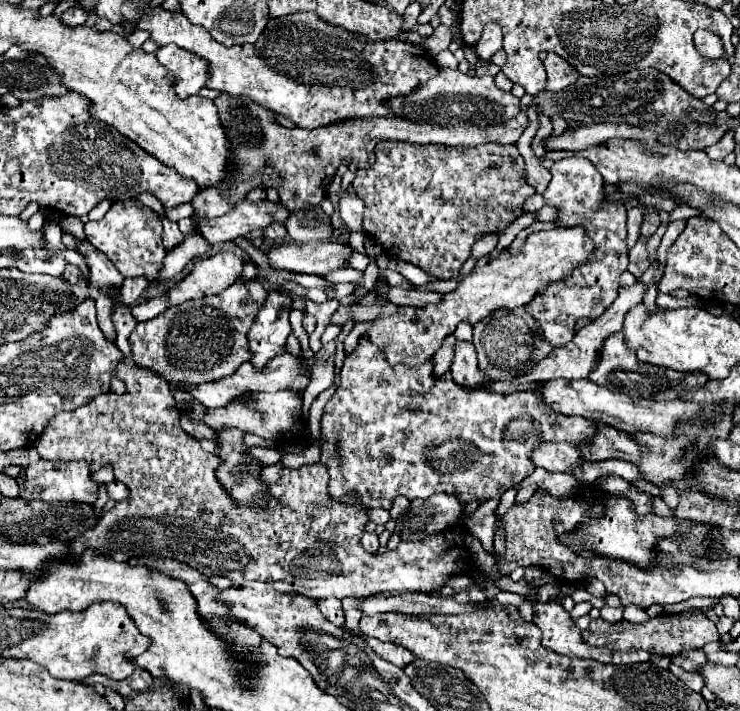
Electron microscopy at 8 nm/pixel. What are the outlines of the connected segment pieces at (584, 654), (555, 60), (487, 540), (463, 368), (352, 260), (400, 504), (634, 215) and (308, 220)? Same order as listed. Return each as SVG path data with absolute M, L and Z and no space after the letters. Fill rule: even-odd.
M535 602L533 604L533 624L543 632L541 646L553 650L557 654L565 654L571 658L591 658L597 662L621 664L621 654L593 648L581 640L579 628L573 624L569 612L559 602Z
M553 52L547 54L543 64L547 70L547 90L549 92L559 92L559 90L571 86L573 82L577 82L577 78L579 78L579 72Z
M500 497L491 498L466 519L469 530L481 540L483 548L490 554L494 551L495 511L499 502Z
M457 342L451 376L453 382L471 390L489 390L493 384L493 380L485 378L485 374L477 370L477 352L471 342Z
M356 251L353 252L351 257L347 261L347 267L352 267L360 271L364 271L368 264L369 257Z
M397 496L394 501L391 509L389 510L390 518L397 521L397 518L407 510L410 506L410 501L405 498L405 496Z
M635 207L627 211L627 253L635 245L640 233L643 216L639 208Z
M319 206L293 212L287 218L285 228L295 242L311 242L311 240L317 242L317 240L333 238L331 218Z

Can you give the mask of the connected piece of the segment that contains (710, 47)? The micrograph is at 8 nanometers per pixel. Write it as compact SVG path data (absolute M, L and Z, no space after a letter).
M699 29L694 33L693 44L701 56L717 59L724 54L723 45L718 35Z

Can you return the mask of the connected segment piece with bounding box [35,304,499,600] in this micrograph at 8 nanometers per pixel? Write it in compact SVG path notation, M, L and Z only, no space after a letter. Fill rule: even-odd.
M119 304L119 306L115 308L115 314L113 314L113 324L115 324L115 330L117 330L117 340L115 340L115 344L117 344L117 348L125 354L125 362L121 362L121 364L117 366L115 376L125 382L125 386L127 386L129 392L123 394L123 396L117 396L117 394L101 394L101 396L93 398L89 404L85 404L85 406L81 406L81 408L77 408L77 410L73 410L73 412L61 412L61 414L57 414L57 418L53 418L53 422L49 422L49 426L45 426L45 430L43 430L43 434L39 434L39 438L35 440L35 448L37 448L37 452L39 452L41 458L45 458L45 460L87 460L87 462L91 464L92 473L98 471L103 464L111 464L113 470L115 470L115 478L121 480L121 482L129 488L129 498L127 498L127 500L117 502L115 508L111 508L109 512L105 512L89 532L83 532L83 534L79 534L75 540L69 542L69 554L67 554L67 556L71 558L71 562L79 562L81 554L83 554L87 548L93 548L93 550L97 550L99 554L111 556L111 558L115 558L115 560L117 560L117 558L121 560L121 552L123 552L123 562L127 562L129 558L135 558L135 556L175 558L175 560L181 560L181 562L185 562L185 564L189 564L189 566L201 570L205 576L223 576L223 578L229 578L229 580L239 582L239 584L241 584L241 582L249 582L249 580L259 580L259 582L273 584L273 588L275 588L277 592L295 592L295 594L301 594L301 596L305 596L305 598L317 598L317 600L329 598L329 596L335 596L335 598L339 598L339 600L343 600L343 598L367 598L367 596L375 596L375 594L379 594L379 592L393 592L393 590L395 590L395 592L423 592L423 594L431 594L431 592L439 592L439 590L445 586L445 582L447 582L451 576L457 576L457 574L471 574L471 576L475 576L475 578L483 576L483 578L487 578L487 580L499 580L499 576L489 576L489 574L481 572L477 566L467 564L467 548L463 546L461 540L463 540L467 534L471 534L471 532L469 532L463 524L457 524L457 526L453 526L453 528L449 528L449 530L445 530L445 532L441 532L441 534L433 534L431 538L425 538L425 540L421 540L421 542L399 542L396 550L388 550L384 554L381 554L381 556L365 552L363 546L361 546L361 532L363 532L365 522L369 520L369 518L367 518L367 512L363 512L363 510L359 510L359 508L355 508L355 506L345 506L345 504L337 504L337 502L329 500L329 492L327 492L329 474L327 474L327 468L325 468L321 462L311 464L311 466L305 464L305 466L301 466L301 468L297 468L297 470L285 468L283 464L265 466L265 468L261 470L261 480L269 486L269 496L271 496L269 508L265 508L265 510L263 510L263 508L257 508L257 510L255 510L255 506L235 506L235 502L229 498L227 490L225 490L225 488L217 482L217 478L215 478L215 468L217 468L217 464L219 464L219 458L217 458L215 454L207 454L207 452L199 446L199 440L197 440L197 438L193 438L191 434L187 434L187 432L181 430L179 418L177 418L177 402L173 402L173 396L171 396L171 390L169 390L169 382L167 382L165 378L161 378L161 376L157 376L157 374L151 374L151 372L145 370L145 368L141 370L141 368L137 368L137 366L133 364L127 338L129 338L129 334L133 332L133 328L135 328L137 322L135 322L135 318L131 316L131 310L129 310L127 306L121 306L121 304Z

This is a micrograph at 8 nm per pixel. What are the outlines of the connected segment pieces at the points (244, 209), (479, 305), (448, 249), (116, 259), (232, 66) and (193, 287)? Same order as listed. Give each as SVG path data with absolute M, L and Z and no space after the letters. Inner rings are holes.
M241 200L229 210L229 214L223 214L221 218L195 218L197 232L209 242L209 244L219 244L219 242L229 242L237 236L247 236L253 230L263 230L269 226L273 220L285 222L289 210L279 202L273 204L269 200L263 202L249 202Z
M553 228L533 232L527 236L517 254L501 250L485 266L475 266L467 276L461 276L457 280L457 288L445 292L439 304L427 304L423 308L399 306L395 314L373 320L363 336L379 346L389 364L421 366L433 358L443 340L455 332L459 322L469 322L475 326L495 310L515 310L529 304L541 288L569 276L573 268L587 262L591 254L593 242L589 242L583 228Z
M379 142L375 146L375 156L375 164L365 170L357 170L353 180L353 190L365 202L363 230L383 246L387 256L411 262L439 280L457 278L463 262L471 256L475 240L487 234L503 232L523 214L523 202L535 192L525 182L523 158L513 144L487 142L481 146L451 148L443 144L423 146L409 142ZM443 186L453 186L453 192L443 190Z
M115 202L103 220L85 224L85 234L125 278L143 276L149 282L157 280L167 250L161 242L161 220L149 208L131 208L131 202Z
M147 8L145 16L137 22L137 30L147 30L151 38L159 44L177 44L189 52L199 54L201 58L209 60L211 78L207 82L209 88L227 92L231 96L247 96L247 100L281 114L289 118L299 128L321 128L329 126L333 122L345 122L355 118L367 118L367 116L393 116L389 110L389 100L395 96L409 96L417 86L427 82L429 78L437 76L437 64L435 58L417 44L401 42L401 40L387 40L387 42L361 42L351 32L325 24L321 18L317 18L315 12L295 12L283 18L271 18L267 24L267 30L261 34L261 38L255 44L243 44L243 46L231 46L225 48L219 42L213 42L211 34L191 24L183 14L173 14L163 8Z
M217 252L213 258L199 260L195 262L191 274L169 288L167 304L173 308L187 300L219 294L239 280L241 270L243 262L231 252Z

